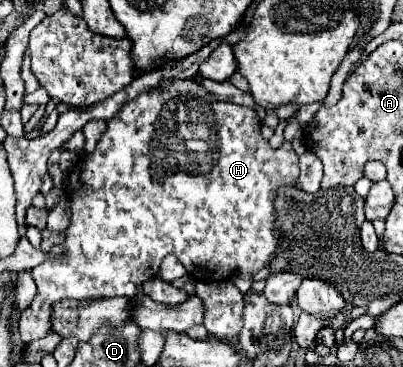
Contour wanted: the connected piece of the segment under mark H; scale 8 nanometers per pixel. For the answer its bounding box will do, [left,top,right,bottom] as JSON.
[18,76,300,342]

